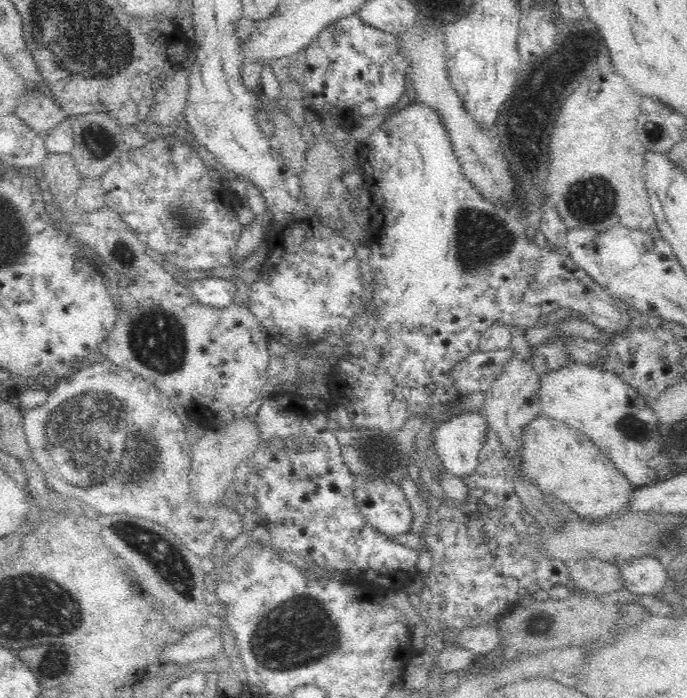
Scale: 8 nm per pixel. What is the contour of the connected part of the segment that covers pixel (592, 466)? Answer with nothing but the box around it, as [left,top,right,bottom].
[519,414,634,519]

